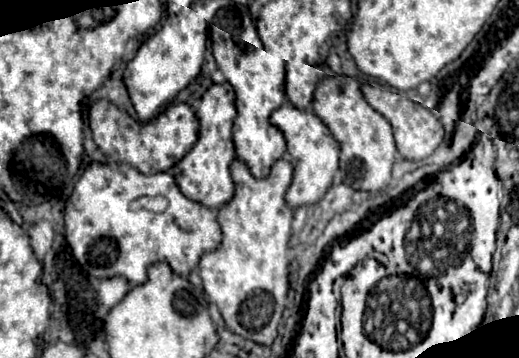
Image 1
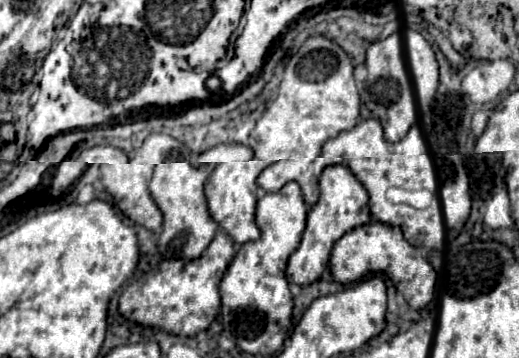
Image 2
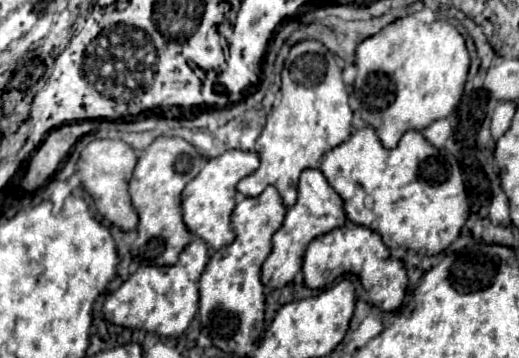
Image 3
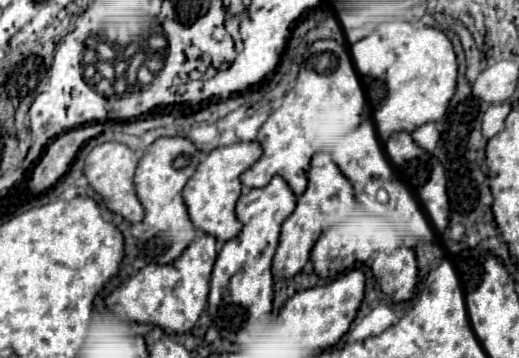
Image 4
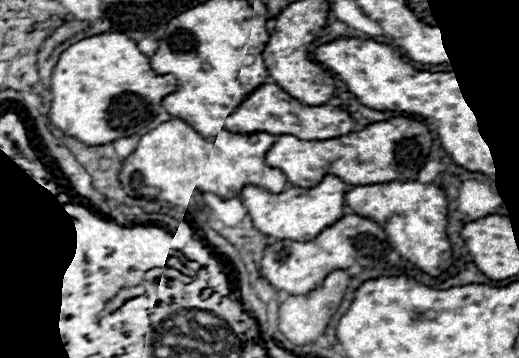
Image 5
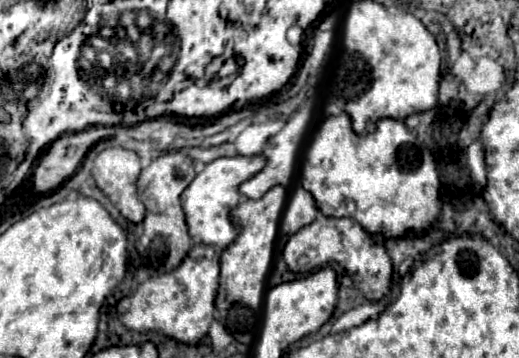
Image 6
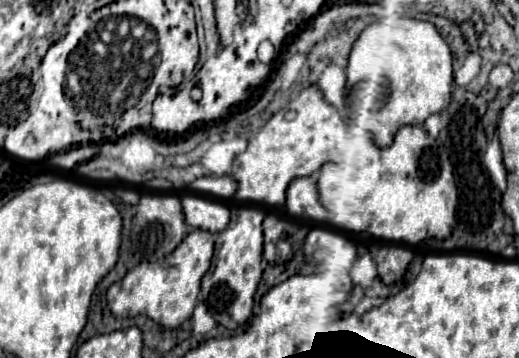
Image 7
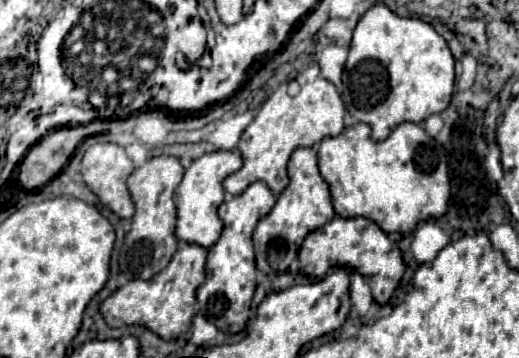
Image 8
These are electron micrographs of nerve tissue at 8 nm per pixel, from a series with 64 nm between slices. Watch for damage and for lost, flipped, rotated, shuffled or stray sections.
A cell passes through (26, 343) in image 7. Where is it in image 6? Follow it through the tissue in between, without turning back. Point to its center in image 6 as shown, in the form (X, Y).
(36, 294)

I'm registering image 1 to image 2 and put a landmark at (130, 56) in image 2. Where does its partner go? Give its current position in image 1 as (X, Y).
(425, 252)

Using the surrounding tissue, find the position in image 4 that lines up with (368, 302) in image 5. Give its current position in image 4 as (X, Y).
(102, 233)

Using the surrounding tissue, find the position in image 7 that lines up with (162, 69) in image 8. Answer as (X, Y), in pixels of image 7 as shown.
(153, 88)

